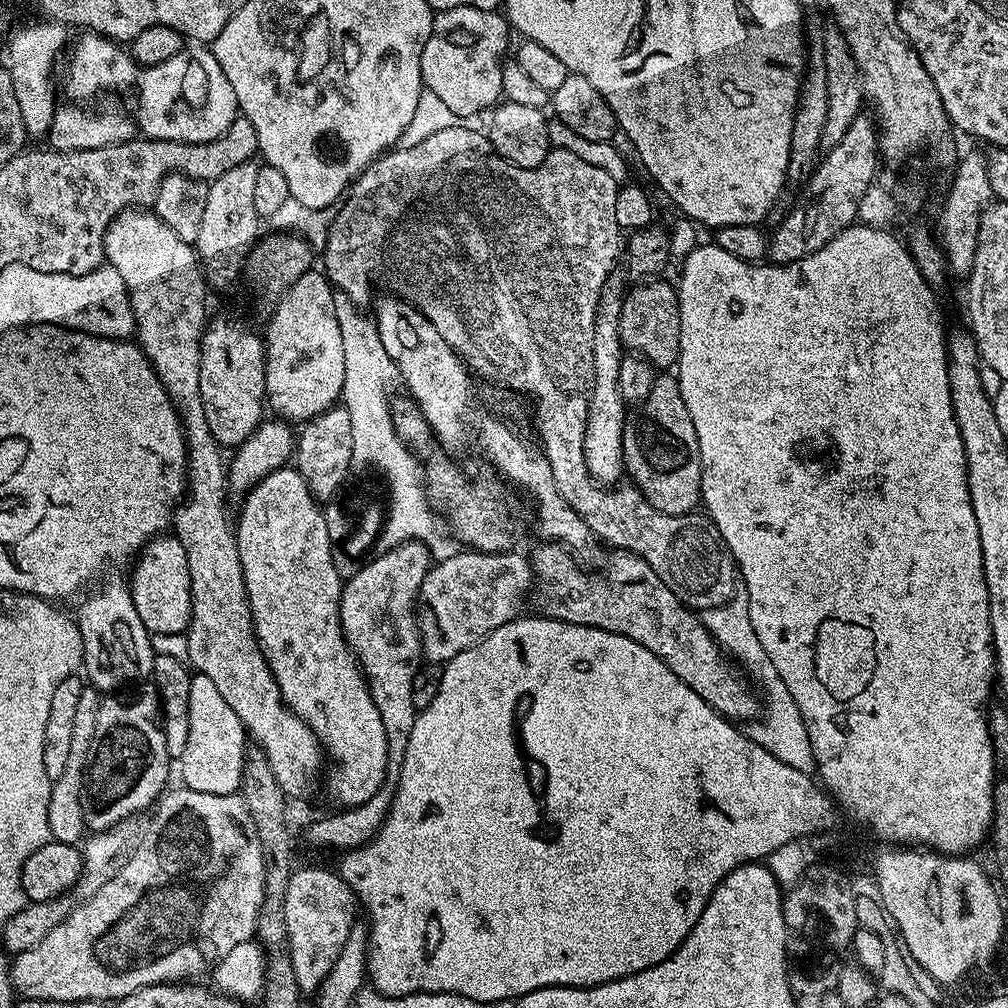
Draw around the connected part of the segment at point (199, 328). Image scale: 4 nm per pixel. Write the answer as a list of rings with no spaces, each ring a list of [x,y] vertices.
[[[133,206],[127,208],[125,212],[118,213],[118,215],[110,222],[110,226],[104,235],[104,258],[111,268],[118,270],[118,274],[122,274],[122,282],[126,282],[130,306],[132,307],[134,318],[136,319],[135,339],[138,341],[139,348],[144,351],[144,357],[151,362],[152,369],[156,372],[156,377],[162,382],[162,386],[165,390],[168,391],[168,396],[172,399],[173,406],[175,406],[177,412],[180,414],[180,423],[184,429],[184,444],[188,448],[188,479],[186,481],[186,495],[183,497],[182,503],[177,507],[174,513],[174,535],[180,540],[183,549],[186,550],[187,565],[189,567],[192,617],[189,620],[186,635],[188,638],[188,645],[190,646],[190,662],[192,663],[192,668],[195,669],[199,675],[210,678],[210,682],[214,682],[214,686],[221,692],[222,698],[230,706],[230,710],[234,710],[234,714],[238,714],[238,718],[242,722],[247,739],[264,753],[266,762],[270,762],[270,770],[274,770],[274,778],[278,778],[278,786],[283,790],[285,797],[312,796],[316,792],[316,787],[318,787],[319,784],[321,787],[322,784],[322,776],[320,780],[320,771],[323,770],[324,764],[326,768],[326,753],[321,745],[320,739],[316,737],[312,728],[309,727],[304,720],[294,715],[291,708],[287,708],[284,705],[284,700],[280,697],[278,682],[274,678],[274,674],[270,670],[270,666],[262,654],[259,642],[256,641],[256,631],[252,625],[252,611],[248,605],[248,595],[246,594],[244,571],[242,570],[240,555],[236,549],[236,534],[230,520],[228,524],[227,518],[224,517],[226,460],[225,457],[220,457],[220,452],[222,453],[221,445],[216,443],[214,434],[210,434],[210,425],[206,422],[206,410],[204,409],[204,403],[200,397],[200,387],[198,386],[198,374],[200,373],[200,342],[206,331],[206,315],[204,316],[204,292],[206,293],[206,285],[204,282],[204,273],[201,272],[198,267],[195,247],[191,244],[182,242],[182,240],[178,238],[178,234],[174,234],[174,230],[170,230],[170,228],[166,226],[166,222],[162,222],[156,217],[155,211],[145,210],[140,206]]]

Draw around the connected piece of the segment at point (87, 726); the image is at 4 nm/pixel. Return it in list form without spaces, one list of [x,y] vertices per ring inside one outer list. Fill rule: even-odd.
[[[85,686],[82,695],[78,697],[78,706],[74,713],[74,731],[70,742],[70,758],[62,775],[52,781],[50,790],[50,806],[48,807],[48,821],[52,840],[58,844],[79,845],[86,836],[86,825],[82,814],[82,790],[84,789],[84,768],[88,765],[88,751],[90,742],[94,738],[94,730],[98,723],[98,710],[102,703],[101,693],[91,686]]]

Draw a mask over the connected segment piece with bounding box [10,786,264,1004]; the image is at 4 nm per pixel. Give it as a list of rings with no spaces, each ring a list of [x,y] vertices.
[[[172,786],[160,797],[151,816],[152,825],[149,826],[148,833],[145,836],[143,833],[139,837],[128,861],[116,871],[114,878],[110,878],[110,882],[106,882],[106,886],[102,886],[98,894],[94,894],[79,906],[73,907],[70,915],[61,924],[54,926],[54,930],[50,930],[50,934],[46,934],[46,938],[42,938],[38,946],[19,953],[11,961],[12,991],[17,997],[26,1000],[57,1000],[71,1004],[79,1000],[115,1002],[151,984],[180,982],[185,978],[196,978],[192,976],[200,976],[204,971],[205,975],[209,970],[215,968],[217,962],[226,958],[226,954],[230,954],[234,946],[253,939],[258,910],[262,906],[264,897],[264,855],[262,846],[258,842],[258,834],[254,830],[254,822],[250,818],[250,810],[246,810],[239,795],[202,794],[198,790]]]

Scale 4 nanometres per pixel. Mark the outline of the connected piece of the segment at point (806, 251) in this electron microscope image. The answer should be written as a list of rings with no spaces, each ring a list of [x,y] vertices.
[[[858,115],[854,122],[850,122],[850,130],[842,134],[842,142],[823,153],[816,169],[803,185],[804,193],[801,194],[800,201],[785,214],[784,221],[776,229],[771,229],[767,259],[774,264],[793,264],[814,254],[814,250],[822,250],[822,246],[826,246],[830,238],[857,223],[862,194],[866,194],[866,190],[874,182],[875,176],[872,175],[876,172],[876,156],[878,157],[878,125],[871,115]]]

